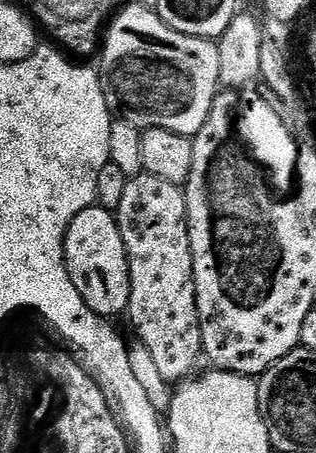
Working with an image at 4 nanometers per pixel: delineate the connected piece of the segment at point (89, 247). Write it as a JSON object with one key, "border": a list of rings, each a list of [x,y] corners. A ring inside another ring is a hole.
{"border":[[[93,204],[89,209],[80,211],[76,219],[66,232],[66,266],[68,275],[72,279],[72,287],[80,291],[80,299],[96,311],[96,315],[107,319],[115,319],[127,312],[130,307],[130,268],[128,267],[128,255],[124,251],[124,239],[120,239],[120,227],[118,218],[115,214],[110,213],[107,209],[102,209],[98,204]]]}

